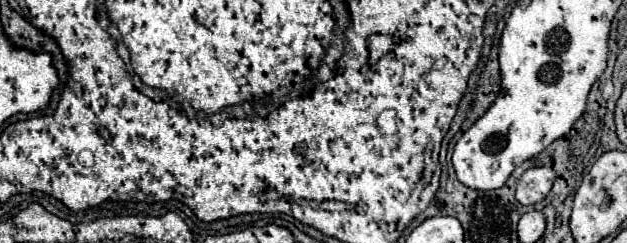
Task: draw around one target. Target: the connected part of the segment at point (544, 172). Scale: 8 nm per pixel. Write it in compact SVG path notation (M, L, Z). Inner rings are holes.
M529 168L517 184L517 200L521 204L539 204L549 192L555 182L555 172L551 168Z

